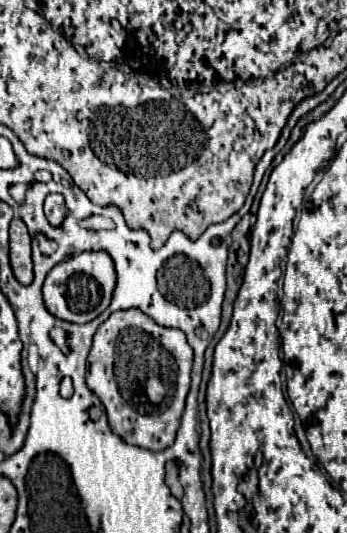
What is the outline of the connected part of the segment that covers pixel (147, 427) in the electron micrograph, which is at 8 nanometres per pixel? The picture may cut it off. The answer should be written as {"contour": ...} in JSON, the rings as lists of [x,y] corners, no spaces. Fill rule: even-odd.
{"contour":[[[119,310],[113,312],[95,332],[93,348],[89,352],[89,390],[103,402],[109,426],[113,434],[121,436],[123,442],[145,448],[145,450],[165,450],[173,444],[179,420],[185,408],[185,396],[191,384],[191,364],[193,364],[193,350],[187,344],[187,338],[181,330],[165,328],[155,324],[149,316],[141,310]],[[115,366],[123,366],[125,378],[133,380],[133,376],[141,370],[141,386],[147,390],[147,402],[143,402],[145,414],[125,400],[119,392],[119,384],[115,380]]]}

